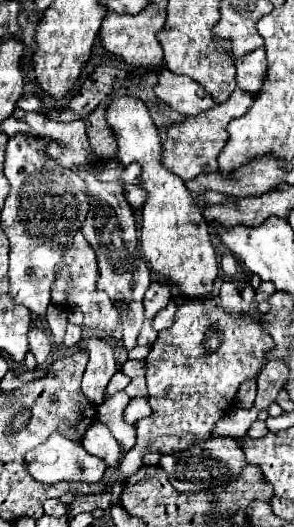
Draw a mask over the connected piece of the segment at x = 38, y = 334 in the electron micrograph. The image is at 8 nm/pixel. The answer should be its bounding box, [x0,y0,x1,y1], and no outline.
[28,327,52,365]

